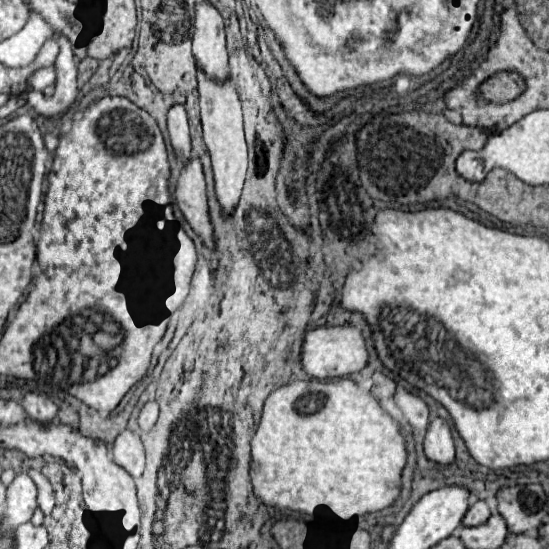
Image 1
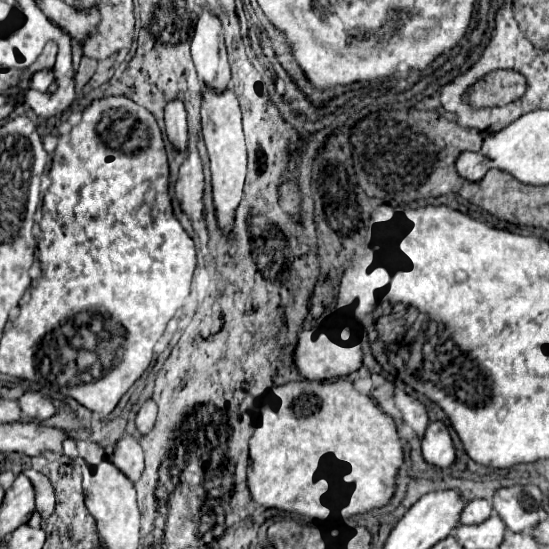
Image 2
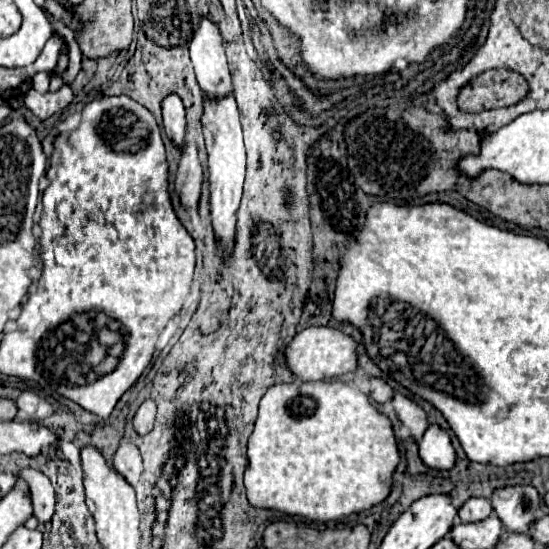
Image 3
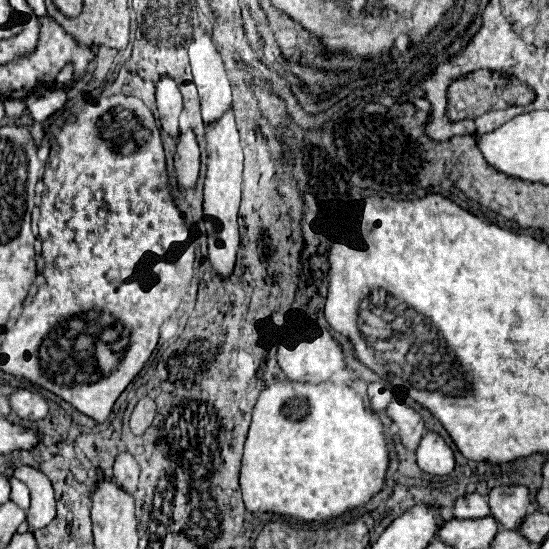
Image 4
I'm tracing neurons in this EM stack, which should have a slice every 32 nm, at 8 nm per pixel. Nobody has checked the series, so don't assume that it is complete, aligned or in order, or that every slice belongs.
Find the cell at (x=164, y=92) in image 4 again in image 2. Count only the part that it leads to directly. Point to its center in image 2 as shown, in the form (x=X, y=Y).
(x=176, y=119)

